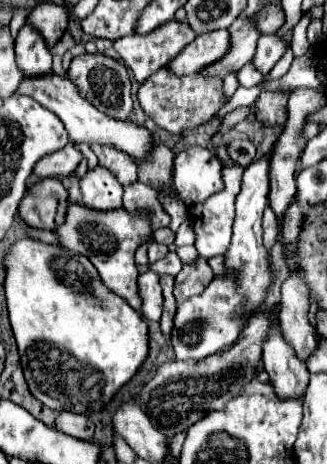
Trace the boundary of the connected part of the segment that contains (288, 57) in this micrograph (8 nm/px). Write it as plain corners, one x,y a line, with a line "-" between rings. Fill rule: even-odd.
288,46
285,55
283,55
283,57
276,63
270,73
264,76
262,83
266,83
267,81
271,81
273,79
281,78
283,75
285,75
285,73
287,73
287,71
290,69
293,59
294,54
290,46

